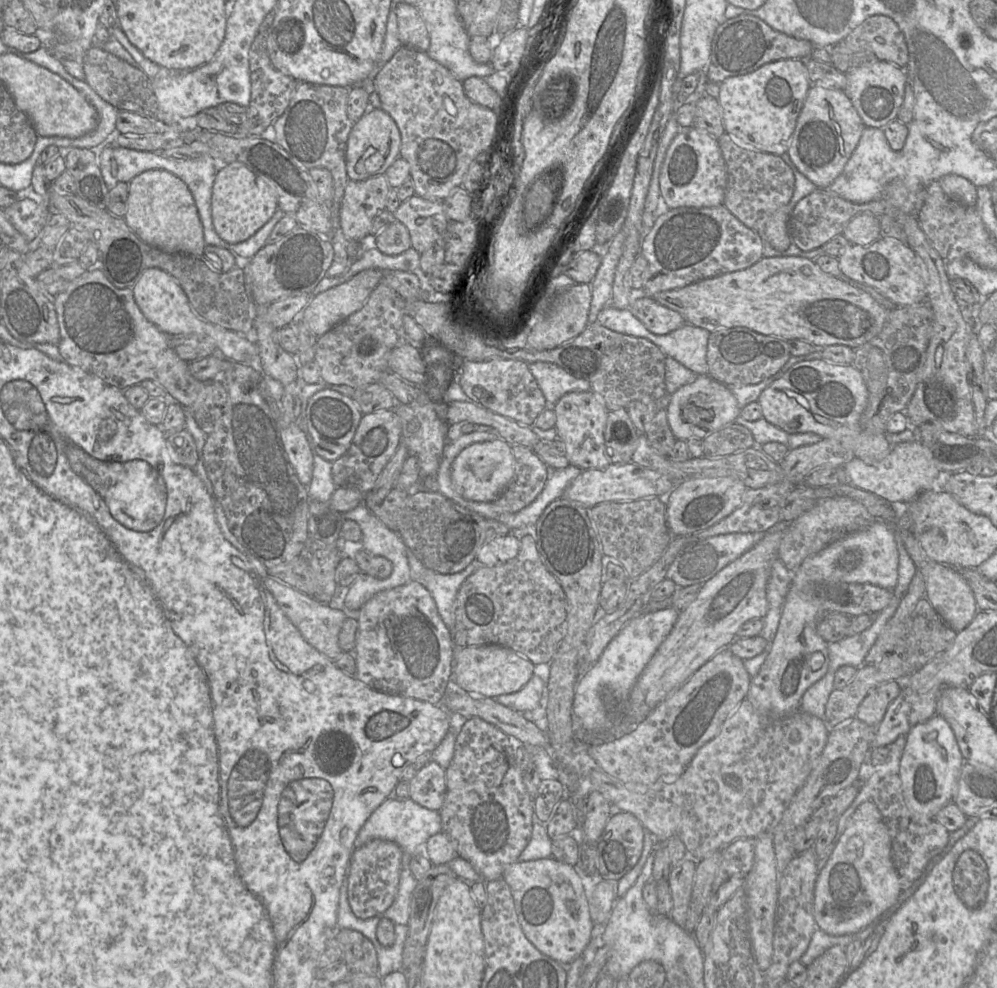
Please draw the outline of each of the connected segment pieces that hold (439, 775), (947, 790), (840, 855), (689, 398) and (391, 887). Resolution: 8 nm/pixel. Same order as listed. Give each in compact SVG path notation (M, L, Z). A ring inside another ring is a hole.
M430 761L409 782L409 798L420 806L439 811L446 793L445 770Z
M939 714L915 725L907 734L907 742L900 761L904 801L912 820L927 824L945 805L954 802L957 783L964 758L949 723Z
M865 801L849 819L828 862L819 870L814 888L815 921L819 929L832 936L858 933L894 906L900 893L888 827L875 803Z
M708 374L697 375L696 379L681 386L671 394L666 408L668 423L676 439L704 439L710 434L734 423L741 408L729 386L718 382Z
M374 839L355 849L348 864L348 902L359 919L382 915L394 902L401 873L403 850L394 842Z

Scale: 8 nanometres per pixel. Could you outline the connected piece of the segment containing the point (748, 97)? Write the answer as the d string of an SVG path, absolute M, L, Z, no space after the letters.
M799 59L770 62L748 74L725 79L719 84L717 98L725 133L749 148L781 156L789 149L797 118L811 86L805 61Z

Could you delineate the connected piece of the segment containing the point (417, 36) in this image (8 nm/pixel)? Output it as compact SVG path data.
M405 2L397 3L394 7L402 46L427 52L430 47L430 35L418 9Z

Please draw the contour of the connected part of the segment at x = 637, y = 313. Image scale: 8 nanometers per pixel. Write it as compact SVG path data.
M653 297L638 298L631 302L629 310L650 332L657 335L668 334L686 324L678 312L659 304Z

